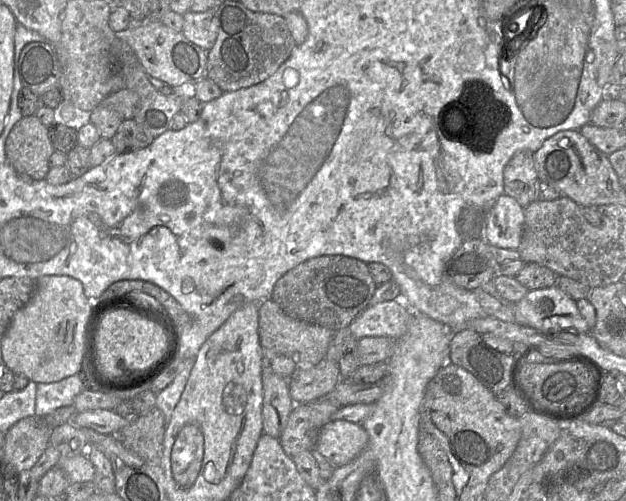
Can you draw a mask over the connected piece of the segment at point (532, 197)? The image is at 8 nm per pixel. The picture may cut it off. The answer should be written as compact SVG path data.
M516 152L505 166L503 175L504 194L515 198L523 208L539 199L539 178L532 152Z

